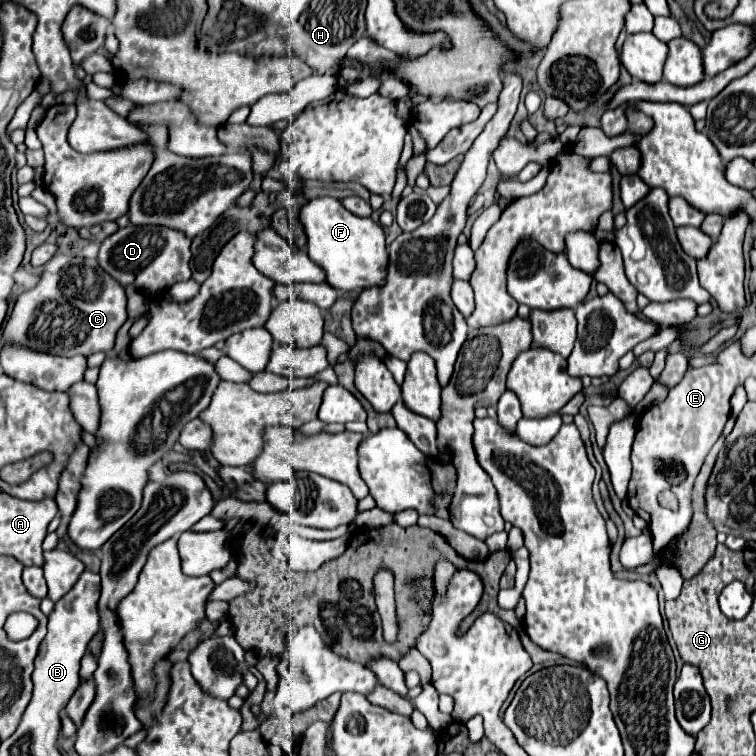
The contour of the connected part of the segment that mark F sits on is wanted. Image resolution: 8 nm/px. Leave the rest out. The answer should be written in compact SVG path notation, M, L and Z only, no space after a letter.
M318 196L308 200L298 214L306 232L308 256L326 272L326 282L344 292L362 290L382 284L386 278L386 242L380 224L372 218L358 218L348 212L340 200L332 196Z

